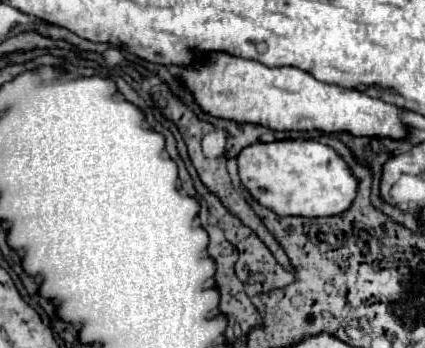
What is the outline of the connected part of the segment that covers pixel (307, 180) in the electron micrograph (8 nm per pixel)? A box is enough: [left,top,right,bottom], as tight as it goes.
[239,138,359,218]

